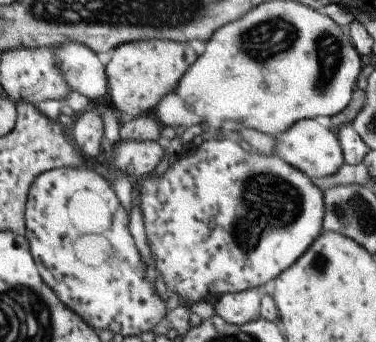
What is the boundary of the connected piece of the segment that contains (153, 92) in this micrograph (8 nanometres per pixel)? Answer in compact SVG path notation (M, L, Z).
M139 40L118 45L104 67L112 106L120 115L131 118L151 113L164 95L176 89L178 79L196 61L196 57L186 42Z

